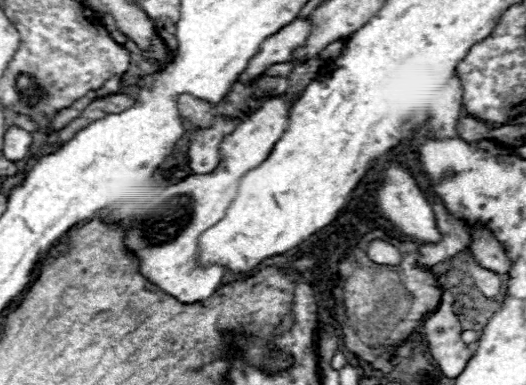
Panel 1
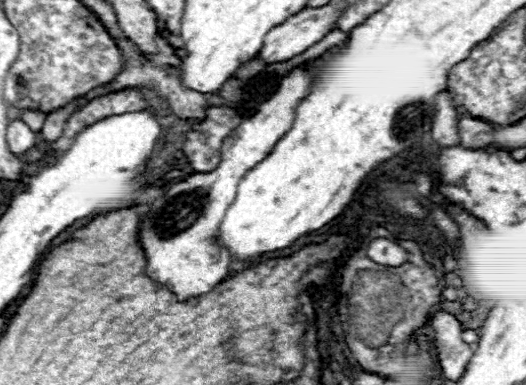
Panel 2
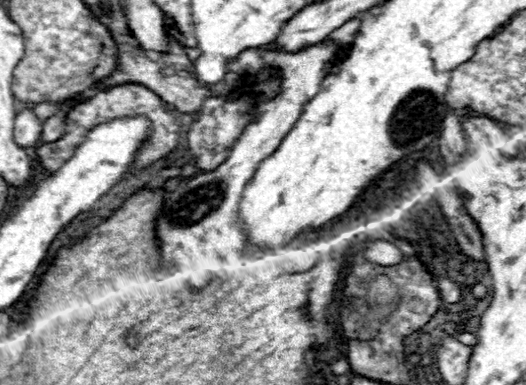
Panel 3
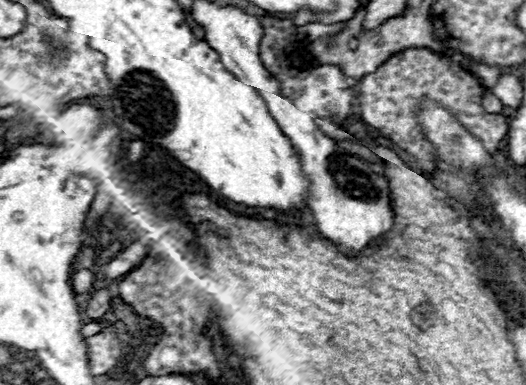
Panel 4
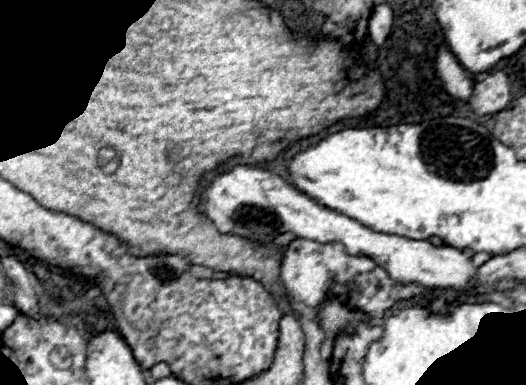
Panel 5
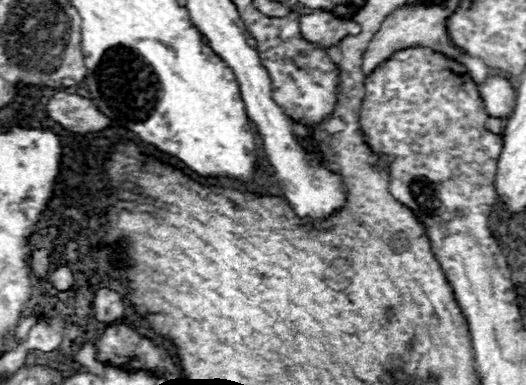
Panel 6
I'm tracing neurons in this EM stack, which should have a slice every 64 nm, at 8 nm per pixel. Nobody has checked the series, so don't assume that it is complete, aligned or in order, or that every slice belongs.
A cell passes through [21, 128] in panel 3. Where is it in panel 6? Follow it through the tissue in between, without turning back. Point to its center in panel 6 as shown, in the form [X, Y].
[498, 94]

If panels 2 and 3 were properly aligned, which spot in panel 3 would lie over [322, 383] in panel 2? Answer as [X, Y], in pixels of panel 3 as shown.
[318, 384]

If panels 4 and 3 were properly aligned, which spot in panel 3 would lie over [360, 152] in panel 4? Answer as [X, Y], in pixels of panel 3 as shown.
[200, 169]

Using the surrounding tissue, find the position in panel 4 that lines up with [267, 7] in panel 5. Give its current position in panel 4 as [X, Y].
[210, 339]

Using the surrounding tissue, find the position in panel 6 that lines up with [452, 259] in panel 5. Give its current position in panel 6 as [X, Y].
[201, 10]

